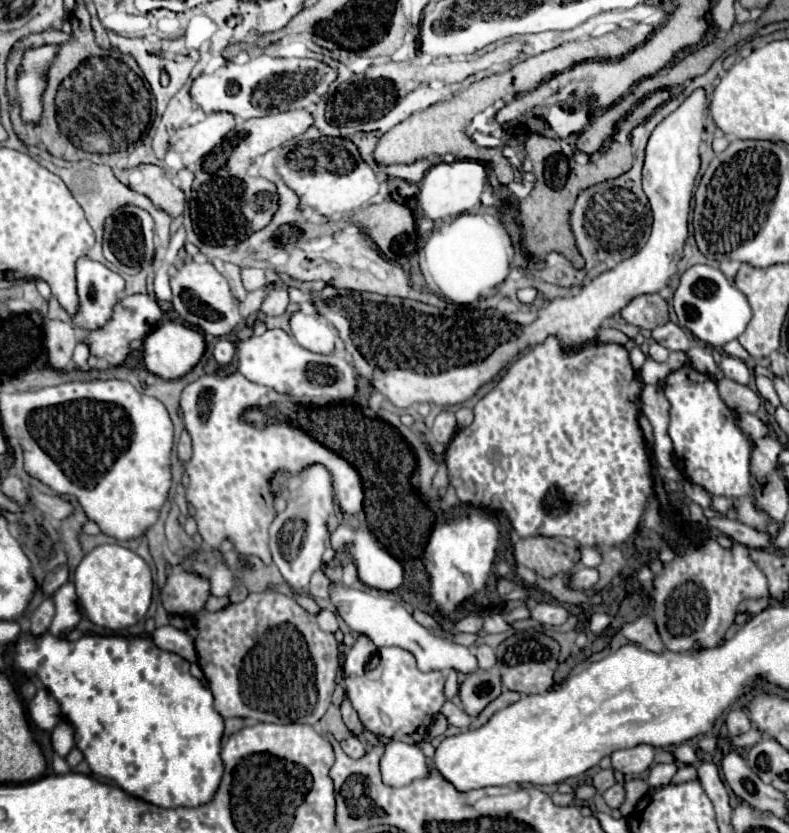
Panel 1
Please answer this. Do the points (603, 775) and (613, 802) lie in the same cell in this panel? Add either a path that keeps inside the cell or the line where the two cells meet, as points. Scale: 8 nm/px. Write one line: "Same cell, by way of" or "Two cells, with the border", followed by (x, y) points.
Two cells, with the border (602, 795), (606, 790), (608, 790), (608, 788), (611, 788), (612, 786), (614, 786), (614, 784), (617, 783)

